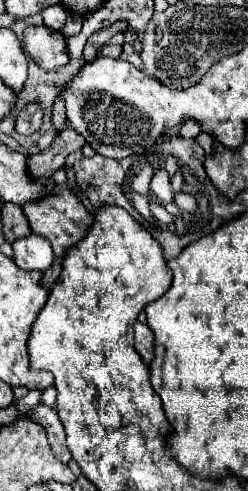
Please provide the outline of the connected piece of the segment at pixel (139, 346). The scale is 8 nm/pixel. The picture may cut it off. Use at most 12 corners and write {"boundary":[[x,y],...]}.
{"boundary":[[134,324],[134,348],[146,364],[152,362],[152,330]]}

